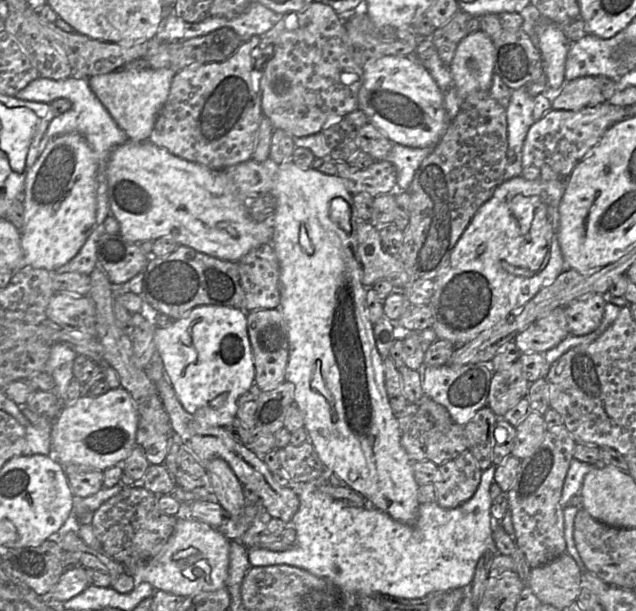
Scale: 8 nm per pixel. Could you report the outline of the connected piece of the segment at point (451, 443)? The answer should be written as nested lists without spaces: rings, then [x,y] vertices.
[[[408,403],[401,413],[396,414],[396,417],[401,431],[401,444],[413,462],[429,460],[440,466],[468,450],[464,426],[454,422],[450,425],[440,425],[430,413],[417,403]]]

